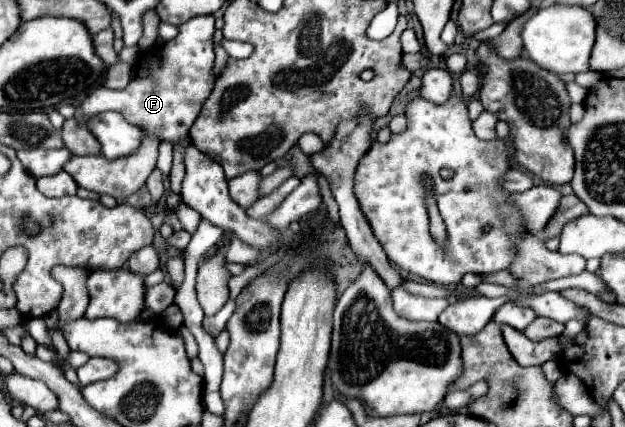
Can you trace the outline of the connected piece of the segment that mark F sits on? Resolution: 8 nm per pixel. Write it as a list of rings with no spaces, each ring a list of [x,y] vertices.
[[[195,16],[193,20],[181,24],[179,36],[175,40],[145,54],[145,60],[149,60],[151,68],[149,76],[133,78],[125,90],[91,90],[91,94],[79,106],[79,114],[89,118],[107,110],[115,110],[121,112],[127,122],[145,128],[151,136],[177,144],[179,138],[187,136],[215,84],[215,76],[211,74],[215,60],[213,32],[213,16]]]

